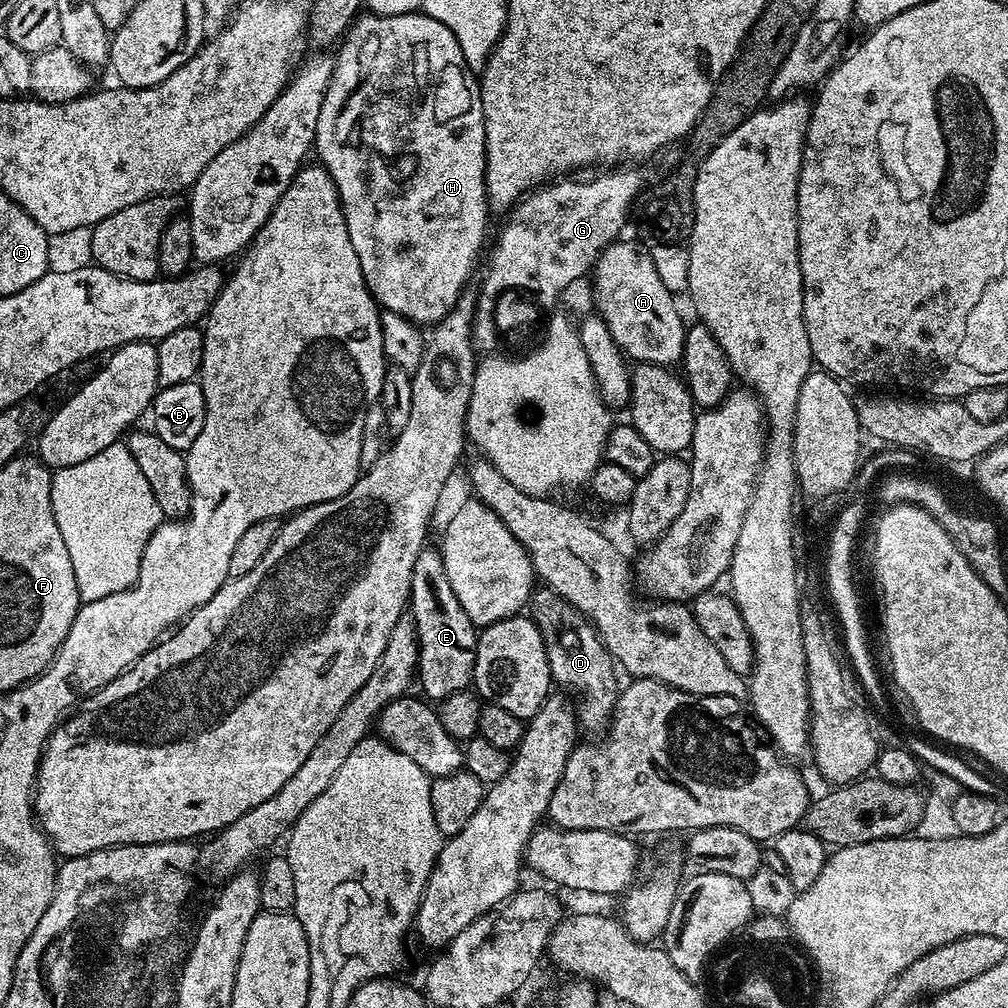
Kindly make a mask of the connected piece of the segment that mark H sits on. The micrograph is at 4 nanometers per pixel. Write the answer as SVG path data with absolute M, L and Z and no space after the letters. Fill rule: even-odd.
M423 11L393 16L361 15L352 21L352 26L343 37L339 48L340 52L335 53L336 65L332 71L330 86L322 102L322 114L318 114L315 155L320 155L317 156L319 163L324 165L338 190L340 208L344 211L346 230L350 234L354 254L358 254L364 281L377 305L383 311L402 314L418 326L435 326L448 317L460 297L465 295L467 288L464 287L476 268L476 259L484 248L484 235L488 232L490 209L486 194L486 126L477 73L466 66L466 58L462 58L462 46L458 46L458 38L454 38L454 34L450 34L450 30L446 30L446 26L438 22L438 18L425 16Z

